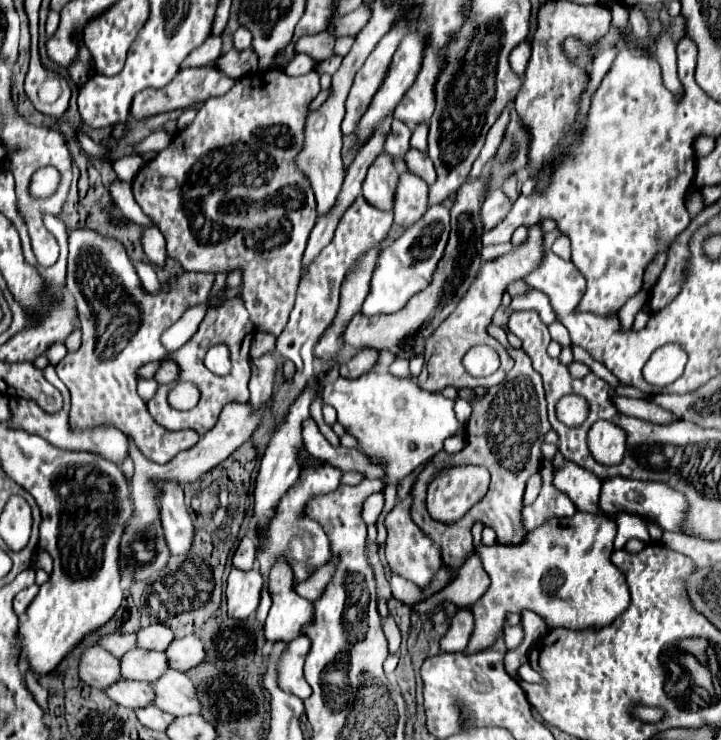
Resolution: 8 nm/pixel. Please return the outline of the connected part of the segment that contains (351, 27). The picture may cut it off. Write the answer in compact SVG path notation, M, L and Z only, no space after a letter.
M362 3L356 11L344 15L344 17L334 17L332 21L332 31L336 31L336 35L352 35L356 37L364 25L370 21L372 11L368 9L368 3Z

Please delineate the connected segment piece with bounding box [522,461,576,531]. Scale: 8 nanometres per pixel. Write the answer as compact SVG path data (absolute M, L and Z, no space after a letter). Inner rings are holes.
M544 461L540 467L540 475L542 475L542 489L538 499L522 509L522 527L526 531L536 529L540 523L544 523L546 519L552 517L568 517L576 511L574 503L568 499L566 493L558 491L552 483L554 479L554 463L552 461Z

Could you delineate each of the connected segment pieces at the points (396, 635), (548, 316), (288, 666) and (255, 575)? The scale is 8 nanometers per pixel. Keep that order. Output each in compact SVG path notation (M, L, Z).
M389 615L382 623L382 628L388 641L388 649L391 654L397 653L400 648L401 634L393 617Z
M536 289L512 297L510 309L512 309L512 311L514 311L514 309L534 309L534 311L540 313L540 319L542 319L546 325L558 321L558 315L556 315L556 311L552 309L548 297L546 297L544 293L540 293L540 291L536 291Z
M296 637L286 645L278 659L278 687L300 699L310 697L310 685L304 679L304 659L310 643L304 637Z
M232 569L226 585L228 617L232 619L250 617L258 607L262 585L264 585L264 579L258 569L250 569L250 571Z

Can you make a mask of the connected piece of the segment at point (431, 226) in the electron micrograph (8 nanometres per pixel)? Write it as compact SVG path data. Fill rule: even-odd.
M436 205L424 213L424 219L416 221L392 245L388 245L382 251L378 265L374 269L370 291L362 305L362 313L368 317L378 313L394 313L400 307L404 307L414 293L422 291L430 283L432 273L444 253L448 231L450 231L450 213L442 205Z

